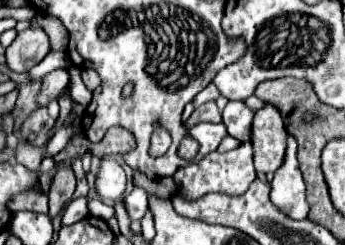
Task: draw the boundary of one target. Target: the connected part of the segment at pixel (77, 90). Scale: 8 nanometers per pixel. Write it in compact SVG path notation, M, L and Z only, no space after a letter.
M72 66L68 72L70 72L70 96L72 96L72 100L88 106L92 100L92 92L84 86L84 82L80 78L80 68Z

